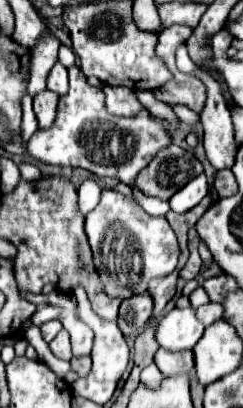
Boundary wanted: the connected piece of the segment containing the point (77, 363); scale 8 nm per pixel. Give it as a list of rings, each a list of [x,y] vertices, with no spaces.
[[[72,357],[72,371],[76,371],[80,377],[86,377],[90,371],[90,357]]]

